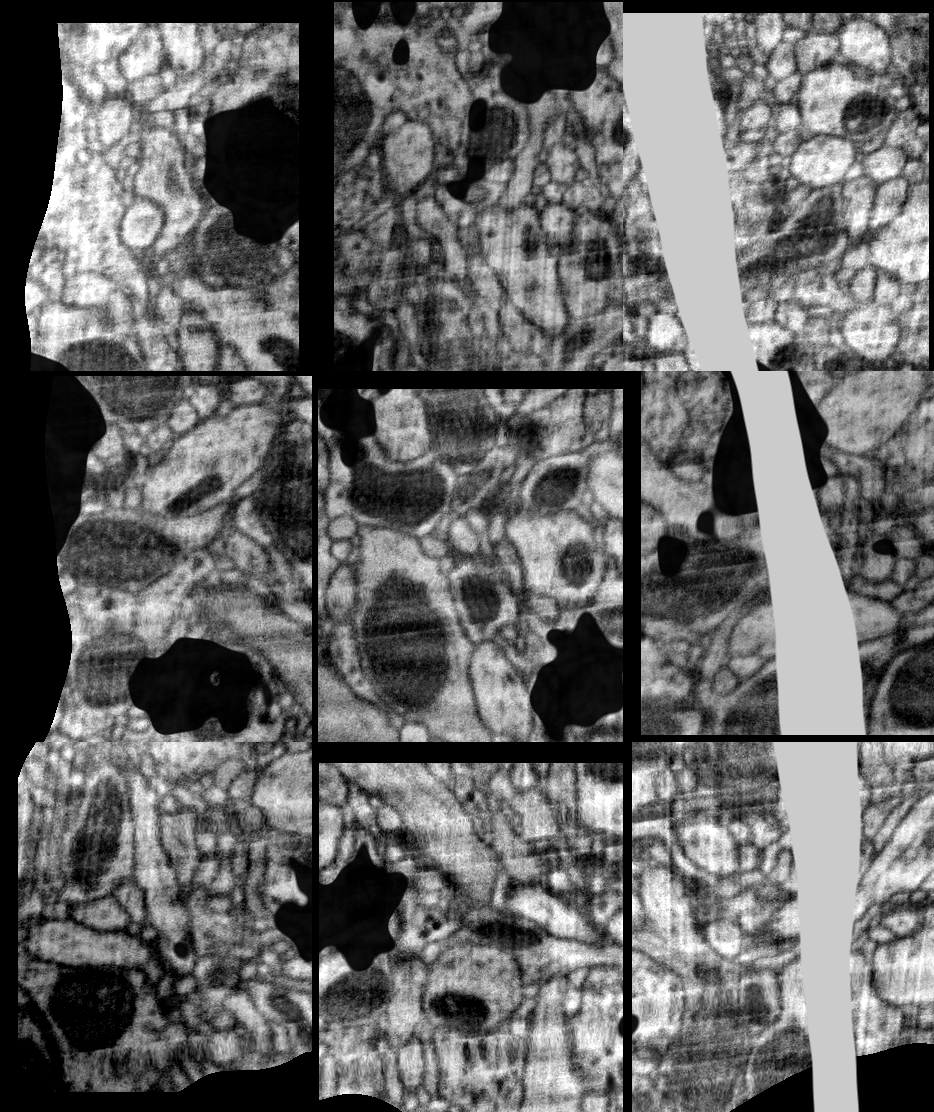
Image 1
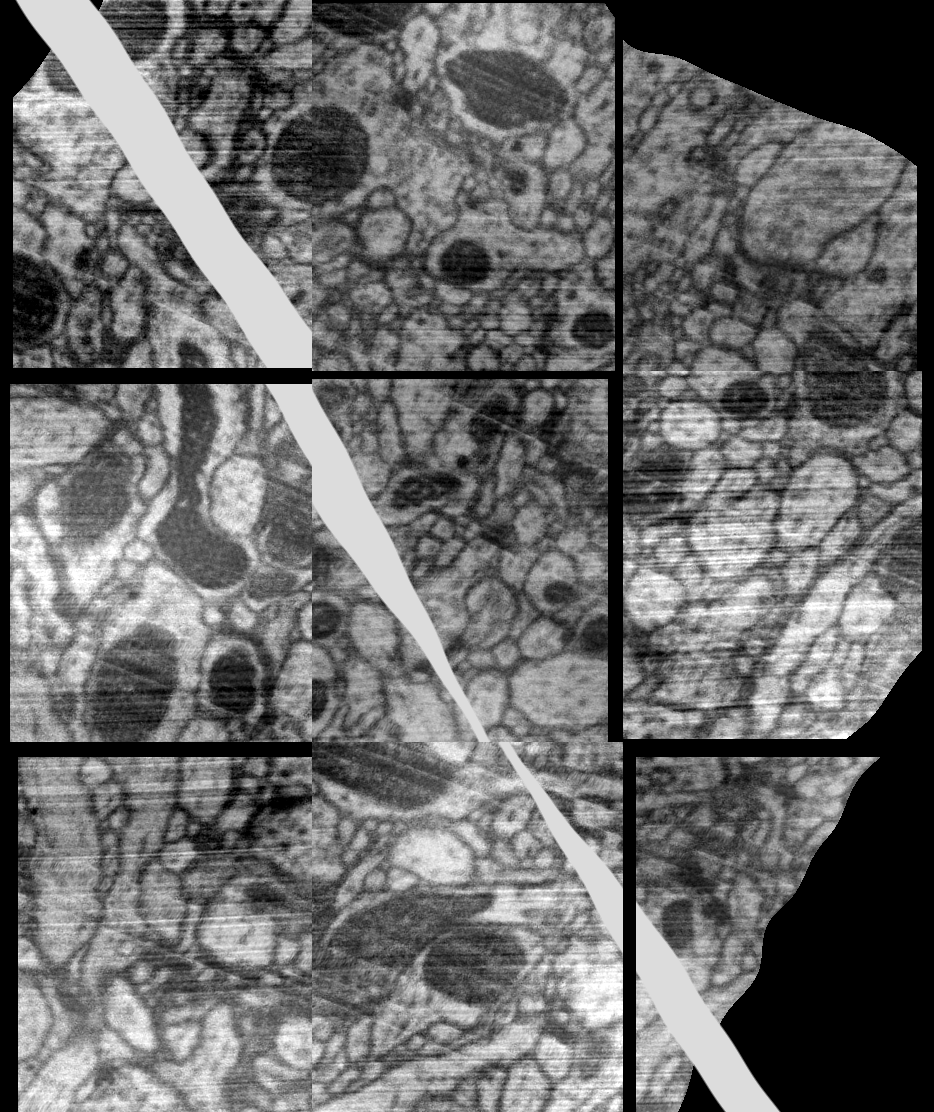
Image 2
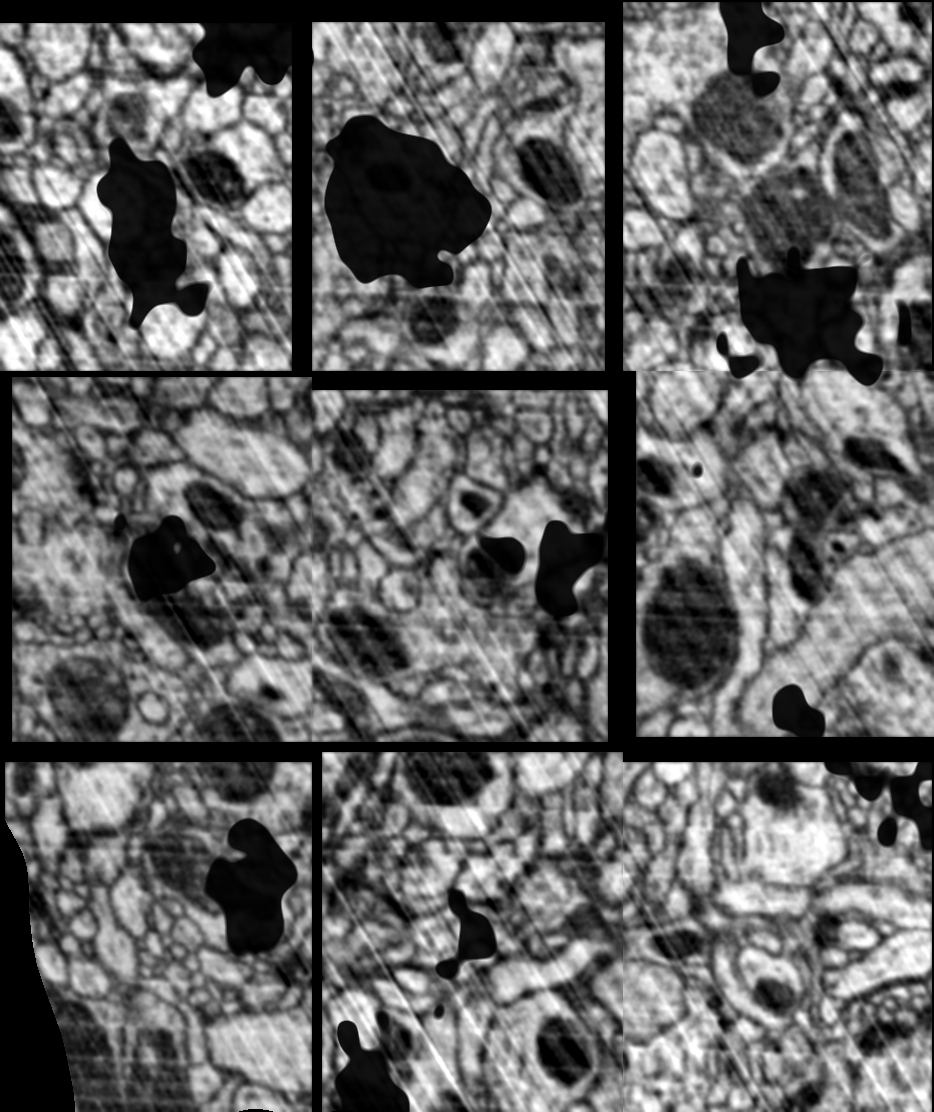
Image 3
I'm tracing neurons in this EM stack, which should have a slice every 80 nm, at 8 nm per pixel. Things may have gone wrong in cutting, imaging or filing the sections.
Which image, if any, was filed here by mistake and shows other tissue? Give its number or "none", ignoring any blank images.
none

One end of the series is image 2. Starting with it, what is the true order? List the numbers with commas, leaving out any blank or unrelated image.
2, 1, 3

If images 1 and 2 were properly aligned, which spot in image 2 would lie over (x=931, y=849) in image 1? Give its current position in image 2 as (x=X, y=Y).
(x=410, y=1105)

